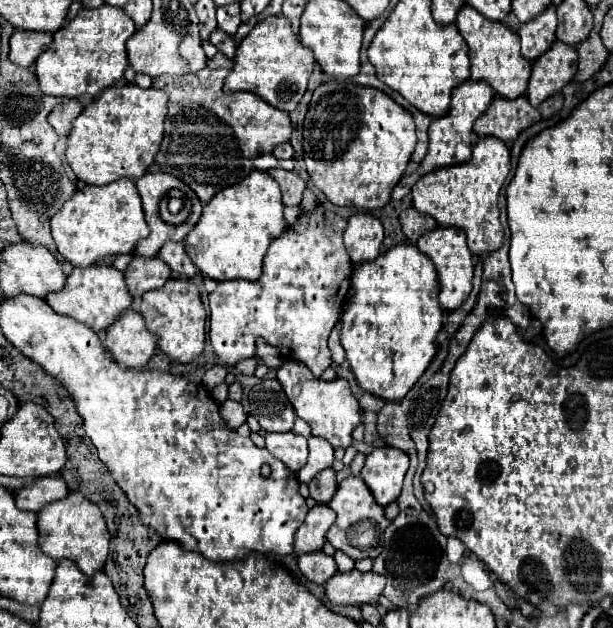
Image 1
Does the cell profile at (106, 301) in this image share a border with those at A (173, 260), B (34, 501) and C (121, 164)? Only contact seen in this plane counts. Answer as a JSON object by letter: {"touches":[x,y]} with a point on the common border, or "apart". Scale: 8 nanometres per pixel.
{"A":"apart","B":"apart","C":"apart"}

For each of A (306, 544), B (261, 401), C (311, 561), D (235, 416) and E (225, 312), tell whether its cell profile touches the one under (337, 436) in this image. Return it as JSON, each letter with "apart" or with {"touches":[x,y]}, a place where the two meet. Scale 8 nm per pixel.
{"A":"apart","B":{"touches":[287,397]},"C":"apart","D":"apart","E":{"touches":[304,365]}}

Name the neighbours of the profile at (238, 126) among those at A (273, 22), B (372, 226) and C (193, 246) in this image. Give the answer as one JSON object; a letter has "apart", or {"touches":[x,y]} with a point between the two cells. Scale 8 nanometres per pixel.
{"A":{"touches":[250,93]},"B":"apart","C":{"touches":[228,186]}}

